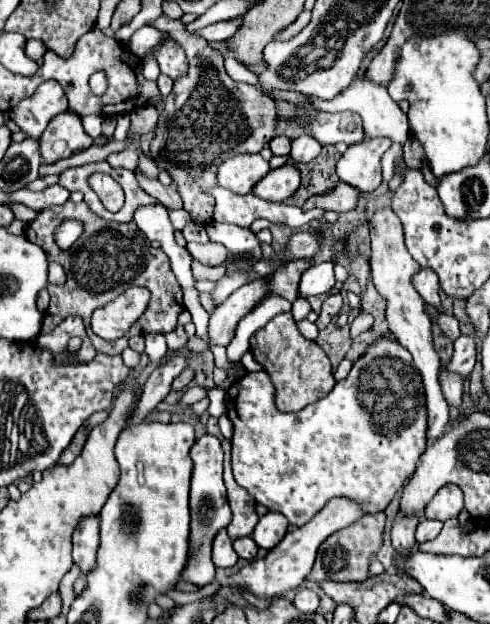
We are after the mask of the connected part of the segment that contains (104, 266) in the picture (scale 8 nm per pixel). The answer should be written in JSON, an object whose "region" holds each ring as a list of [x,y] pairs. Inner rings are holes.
{"region":[[[66,201],[64,205],[42,209],[38,213],[38,217],[32,223],[28,223],[26,227],[28,227],[26,237],[46,251],[48,261],[60,263],[68,275],[66,285],[62,285],[62,287],[48,285],[50,307],[48,307],[48,315],[44,315],[44,323],[42,323],[42,331],[40,331],[42,335],[46,335],[54,327],[58,327],[68,315],[80,315],[84,319],[88,337],[90,337],[96,353],[120,355],[122,349],[126,349],[128,341],[126,339],[106,341],[106,339],[96,337],[96,333],[90,331],[90,317],[98,307],[104,307],[106,303],[110,303],[118,295],[122,295],[126,289],[136,287],[136,285],[144,285],[152,293],[150,305],[138,323],[140,331],[144,335],[146,333],[166,335],[166,333],[176,329],[178,313],[182,313],[182,309],[184,309],[182,289],[180,289],[180,285],[170,269],[170,261],[168,261],[166,253],[162,253],[162,249],[154,249],[150,245],[150,241],[146,241],[146,235],[136,227],[136,223],[132,223],[132,221],[130,223],[106,221],[106,219],[90,213],[86,203],[74,205],[72,201]],[[66,219],[80,221],[84,225],[84,233],[74,243],[74,247],[70,247],[68,251],[62,251],[58,247],[58,243],[54,241],[54,233],[58,229],[58,225]]]}

